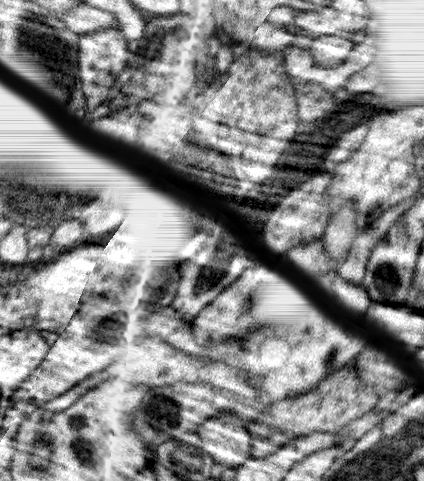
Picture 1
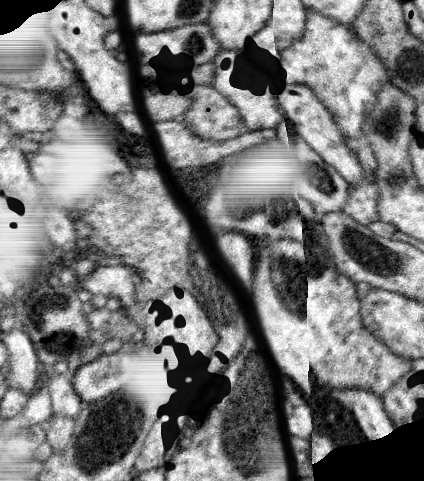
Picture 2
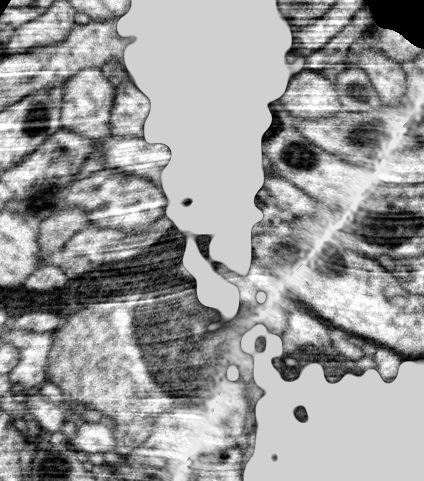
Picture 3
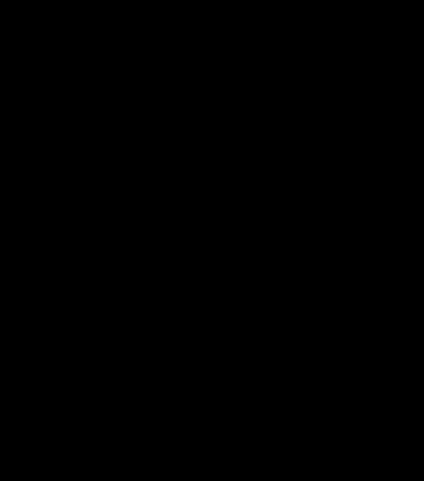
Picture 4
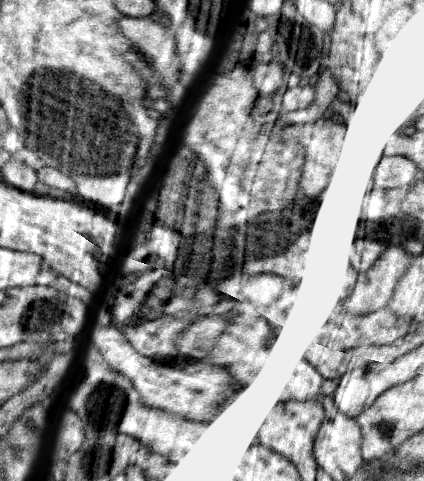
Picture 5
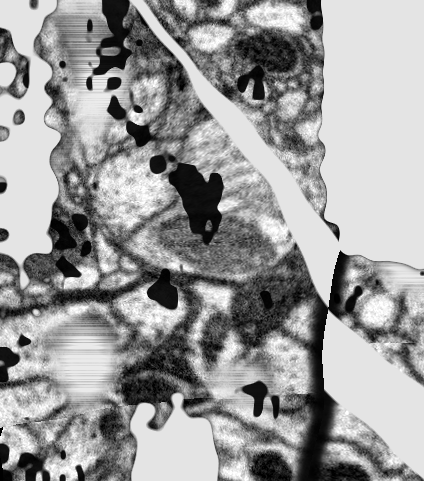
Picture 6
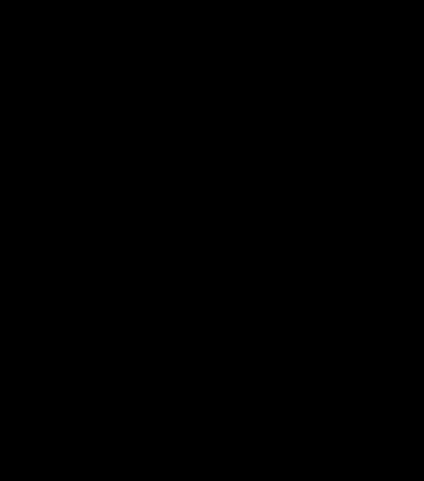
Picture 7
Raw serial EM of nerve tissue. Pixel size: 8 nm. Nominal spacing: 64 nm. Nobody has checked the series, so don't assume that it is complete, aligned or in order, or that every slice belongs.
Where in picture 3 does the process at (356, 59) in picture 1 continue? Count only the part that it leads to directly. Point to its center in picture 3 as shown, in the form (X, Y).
(30, 369)

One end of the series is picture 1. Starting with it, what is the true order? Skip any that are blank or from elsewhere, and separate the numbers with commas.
1, 2, 3, 5, 6

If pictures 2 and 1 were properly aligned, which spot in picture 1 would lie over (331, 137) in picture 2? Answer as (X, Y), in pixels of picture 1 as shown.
(244, 306)

